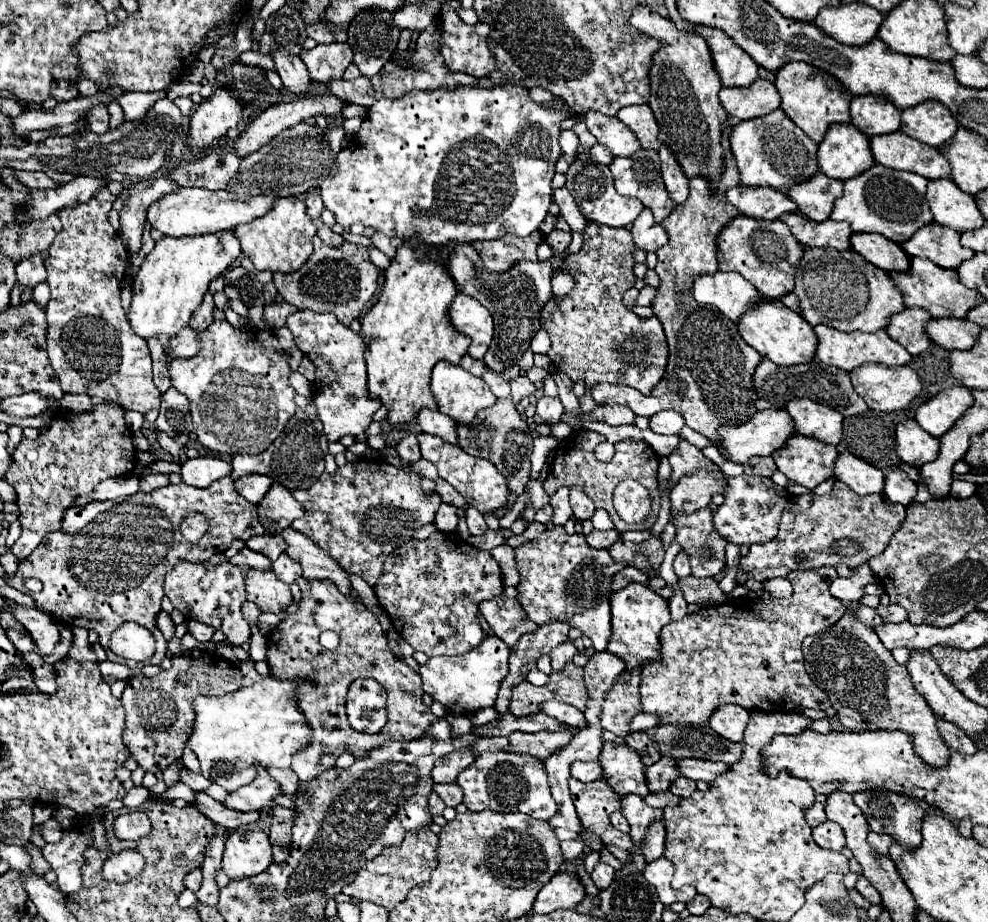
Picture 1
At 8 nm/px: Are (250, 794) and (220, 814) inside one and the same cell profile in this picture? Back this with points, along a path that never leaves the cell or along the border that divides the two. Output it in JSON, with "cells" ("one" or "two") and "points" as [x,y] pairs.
{"cells":"two","points":[[222,802],[222,804],[225,804],[227,807],[235,809],[235,811],[256,811],[262,815]]}

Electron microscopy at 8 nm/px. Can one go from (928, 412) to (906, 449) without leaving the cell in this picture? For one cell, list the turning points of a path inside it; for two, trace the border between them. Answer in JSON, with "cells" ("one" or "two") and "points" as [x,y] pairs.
{"cells":"two","points":[[913,417],[927,433],[940,438]]}

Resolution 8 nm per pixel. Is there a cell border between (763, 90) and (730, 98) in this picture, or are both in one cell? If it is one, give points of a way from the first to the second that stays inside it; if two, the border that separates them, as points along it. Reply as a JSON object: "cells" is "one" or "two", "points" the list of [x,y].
{"cells":"one","points":[[746,96]]}

